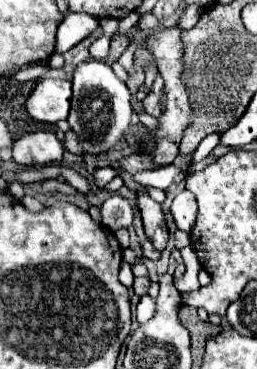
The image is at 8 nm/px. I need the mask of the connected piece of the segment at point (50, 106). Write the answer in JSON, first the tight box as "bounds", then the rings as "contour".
{"bounds":[26,79,72,123],"contour":[[[42,79],[26,101],[26,111],[32,119],[42,123],[58,123],[68,117],[72,83],[66,79]]]}

